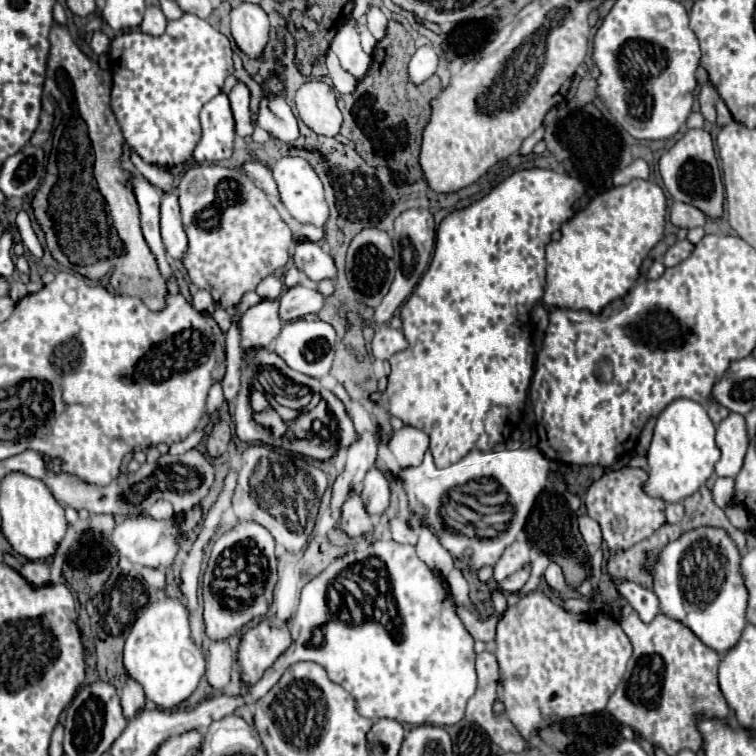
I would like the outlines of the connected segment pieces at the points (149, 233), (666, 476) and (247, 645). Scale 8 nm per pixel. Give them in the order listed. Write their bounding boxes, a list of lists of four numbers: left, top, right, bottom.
[[133,176,175,282],[643,398,721,502],[237,618,291,686]]

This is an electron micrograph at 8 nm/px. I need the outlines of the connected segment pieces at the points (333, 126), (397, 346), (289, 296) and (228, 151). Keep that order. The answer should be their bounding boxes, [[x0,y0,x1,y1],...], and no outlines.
[[295,80,341,136],[373,326,407,360],[281,286,325,322],[193,94,235,164]]

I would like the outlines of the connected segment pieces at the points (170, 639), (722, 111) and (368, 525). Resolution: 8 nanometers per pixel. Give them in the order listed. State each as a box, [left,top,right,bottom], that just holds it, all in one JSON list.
[[123,596,205,710],[716,98,733,126],[339,492,373,538]]

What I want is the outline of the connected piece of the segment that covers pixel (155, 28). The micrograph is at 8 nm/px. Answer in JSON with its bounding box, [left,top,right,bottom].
[141,6,167,36]

